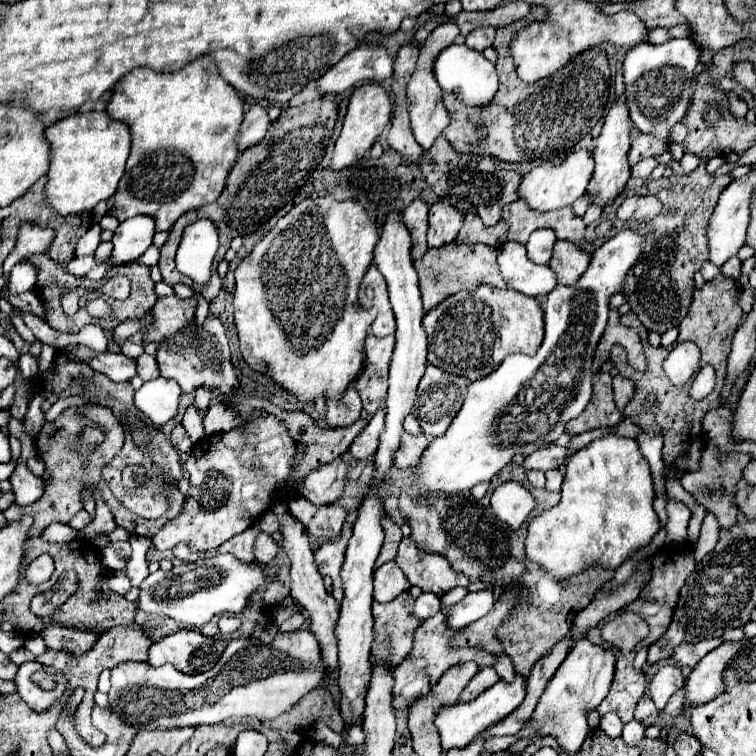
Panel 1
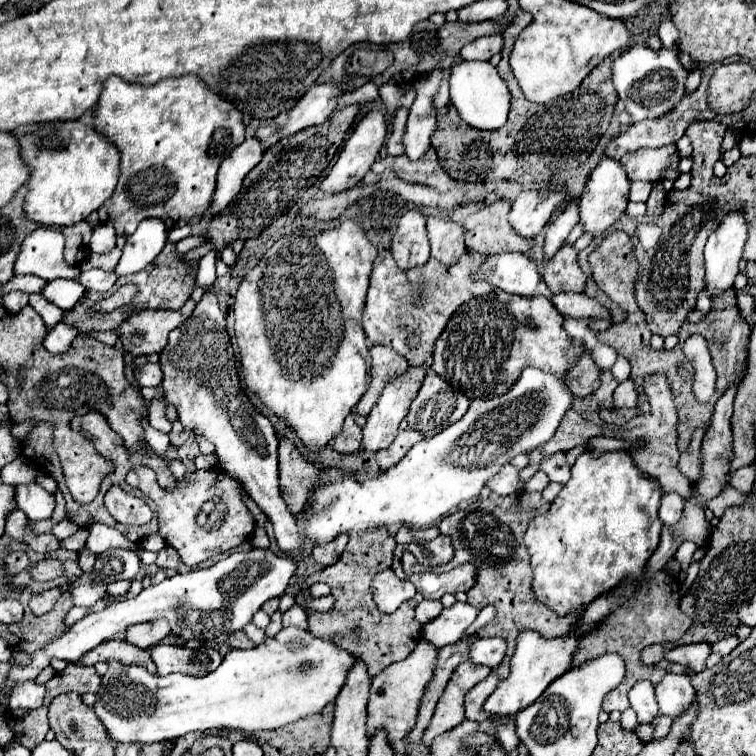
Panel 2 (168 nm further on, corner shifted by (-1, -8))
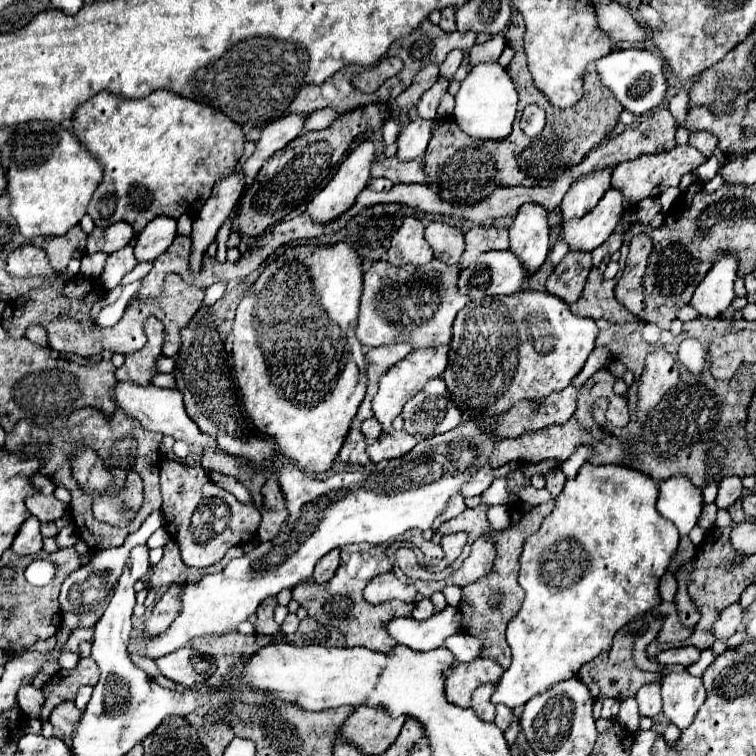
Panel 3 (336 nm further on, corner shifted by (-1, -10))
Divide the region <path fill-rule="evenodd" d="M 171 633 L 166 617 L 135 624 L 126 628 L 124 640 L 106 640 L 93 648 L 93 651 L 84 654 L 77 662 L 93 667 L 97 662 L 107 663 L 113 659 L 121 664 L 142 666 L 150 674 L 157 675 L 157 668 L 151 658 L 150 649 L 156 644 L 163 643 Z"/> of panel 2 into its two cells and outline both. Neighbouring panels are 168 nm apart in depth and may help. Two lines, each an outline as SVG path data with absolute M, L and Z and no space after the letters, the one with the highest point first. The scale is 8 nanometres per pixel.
M160 617L150 620L150 622L129 626L129 628L126 628L126 638L124 640L137 645L138 648L148 650L156 644L163 643L171 633L168 619Z
M106 640L93 648L93 651L84 654L77 662L93 667L97 662L107 663L110 659L117 660L121 664L142 666L150 674L157 675L157 668L151 658L150 649L138 648L137 645L130 644L125 640Z

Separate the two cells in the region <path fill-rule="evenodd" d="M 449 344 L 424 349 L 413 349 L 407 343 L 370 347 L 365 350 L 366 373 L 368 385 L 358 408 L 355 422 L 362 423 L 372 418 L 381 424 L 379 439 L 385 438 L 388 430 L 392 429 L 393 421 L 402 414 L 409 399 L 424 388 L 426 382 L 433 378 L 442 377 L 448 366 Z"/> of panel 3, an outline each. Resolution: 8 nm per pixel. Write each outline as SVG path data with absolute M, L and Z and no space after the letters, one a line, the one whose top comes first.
M407 343L376 346L365 350L368 385L365 397L363 397L357 411L355 419L357 424L373 417L372 400L378 390L381 376L395 366L397 362L401 362L401 360L409 356L411 351L413 351L413 348Z
M449 344L424 349L413 349L409 356L397 362L379 380L379 387L372 400L372 412L375 420L381 424L379 439L385 438L388 430L392 429L393 421L402 414L403 408L409 399L424 388L426 382L433 378L442 377L448 366Z

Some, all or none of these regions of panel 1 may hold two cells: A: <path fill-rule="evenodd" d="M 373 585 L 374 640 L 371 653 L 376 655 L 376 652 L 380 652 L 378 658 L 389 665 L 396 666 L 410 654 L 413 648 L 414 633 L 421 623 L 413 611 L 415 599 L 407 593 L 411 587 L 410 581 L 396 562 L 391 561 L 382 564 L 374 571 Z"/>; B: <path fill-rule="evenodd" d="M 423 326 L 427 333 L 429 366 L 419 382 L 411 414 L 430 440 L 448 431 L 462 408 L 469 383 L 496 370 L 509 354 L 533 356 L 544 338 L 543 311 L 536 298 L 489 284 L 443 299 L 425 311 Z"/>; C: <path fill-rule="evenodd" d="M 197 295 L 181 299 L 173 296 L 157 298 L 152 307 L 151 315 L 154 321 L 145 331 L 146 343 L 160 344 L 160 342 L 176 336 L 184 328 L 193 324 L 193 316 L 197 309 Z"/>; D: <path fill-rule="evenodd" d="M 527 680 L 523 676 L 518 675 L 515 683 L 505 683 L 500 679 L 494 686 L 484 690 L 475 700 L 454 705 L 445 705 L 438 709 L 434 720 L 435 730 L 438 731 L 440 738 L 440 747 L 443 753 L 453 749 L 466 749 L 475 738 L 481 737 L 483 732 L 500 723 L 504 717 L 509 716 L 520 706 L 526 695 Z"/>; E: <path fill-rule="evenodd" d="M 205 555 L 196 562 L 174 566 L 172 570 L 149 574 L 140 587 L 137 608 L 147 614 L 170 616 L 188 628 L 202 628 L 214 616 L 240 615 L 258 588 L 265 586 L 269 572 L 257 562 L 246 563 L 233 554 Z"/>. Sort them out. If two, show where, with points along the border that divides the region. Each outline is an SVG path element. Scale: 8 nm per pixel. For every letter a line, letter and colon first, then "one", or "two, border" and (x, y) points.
A: two, border (406, 593), (400, 593), (385, 603), (373, 601)
B: two, border (429, 365), (435, 365), (451, 373), (462, 375), (469, 382)
C: one
D: one
E: one

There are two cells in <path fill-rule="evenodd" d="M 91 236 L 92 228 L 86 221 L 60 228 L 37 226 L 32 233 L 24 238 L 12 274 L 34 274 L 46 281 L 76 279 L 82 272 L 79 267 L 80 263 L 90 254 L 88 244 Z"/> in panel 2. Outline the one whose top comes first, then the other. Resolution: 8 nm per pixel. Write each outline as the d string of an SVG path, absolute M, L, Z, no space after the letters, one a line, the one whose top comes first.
M86 221L69 227L60 227L64 235L64 259L67 264L79 266L90 254L88 244L92 236L92 228Z
M37 226L24 239L17 261L15 261L13 275L34 274L43 280L52 281L58 279L76 279L79 273L82 272L79 266L67 264L67 261L64 259L65 239L59 228Z

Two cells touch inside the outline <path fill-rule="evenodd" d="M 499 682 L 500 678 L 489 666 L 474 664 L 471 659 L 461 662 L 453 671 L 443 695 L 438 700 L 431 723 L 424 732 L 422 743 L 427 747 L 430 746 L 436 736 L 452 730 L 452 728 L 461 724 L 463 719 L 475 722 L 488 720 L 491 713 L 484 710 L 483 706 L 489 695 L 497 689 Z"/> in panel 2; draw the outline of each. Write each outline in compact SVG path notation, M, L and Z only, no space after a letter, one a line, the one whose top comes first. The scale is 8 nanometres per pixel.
M471 659L461 662L455 668L443 695L438 700L431 723L424 732L422 743L425 746L430 746L436 736L452 730L466 719L464 706L466 694L485 680L492 671L489 666L474 664Z
M492 671L485 680L471 688L464 702L466 720L483 722L491 717L491 713L484 710L483 706L489 695L497 689L499 682L500 678Z

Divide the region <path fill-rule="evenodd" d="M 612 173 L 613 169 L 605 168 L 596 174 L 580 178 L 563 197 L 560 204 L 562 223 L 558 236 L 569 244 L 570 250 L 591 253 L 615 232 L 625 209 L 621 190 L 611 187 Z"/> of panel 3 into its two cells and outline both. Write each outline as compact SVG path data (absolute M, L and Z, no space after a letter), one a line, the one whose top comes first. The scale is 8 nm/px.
M605 168L596 174L577 180L561 201L562 223L582 218L591 212L591 209L601 200L603 193L611 187L612 173L613 169Z
M610 187L603 193L601 200L597 202L587 215L560 224L559 239L569 244L570 250L591 253L592 250L601 246L615 232L624 210L624 199L621 195L621 190Z

